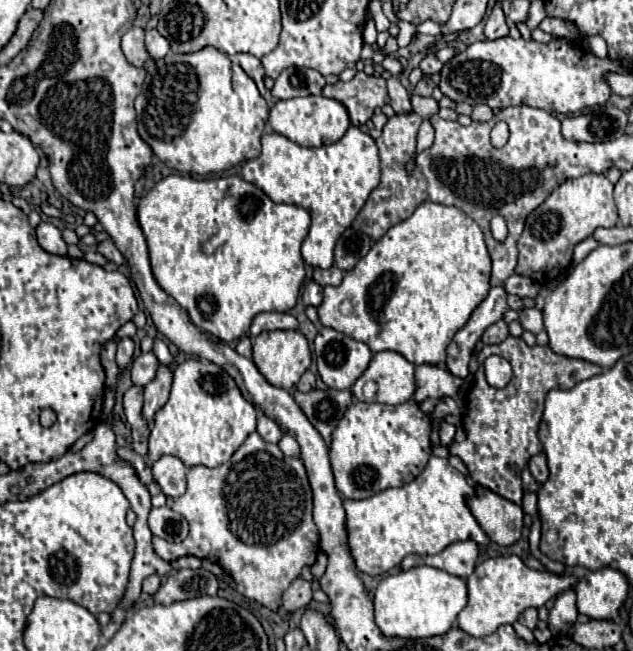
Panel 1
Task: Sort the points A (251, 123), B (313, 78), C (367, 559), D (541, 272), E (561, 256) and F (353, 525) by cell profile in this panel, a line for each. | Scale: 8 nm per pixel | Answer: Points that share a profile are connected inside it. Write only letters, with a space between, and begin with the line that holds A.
A
B
C F
D E

